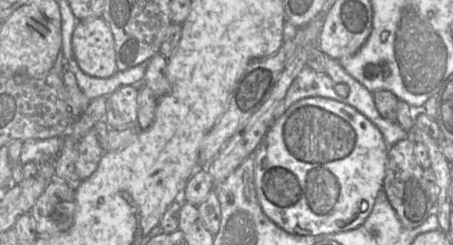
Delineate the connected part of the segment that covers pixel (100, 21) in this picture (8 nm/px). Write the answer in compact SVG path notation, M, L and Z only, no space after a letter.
M102 17L78 21L72 51L80 69L89 76L108 78L117 71L113 34Z

